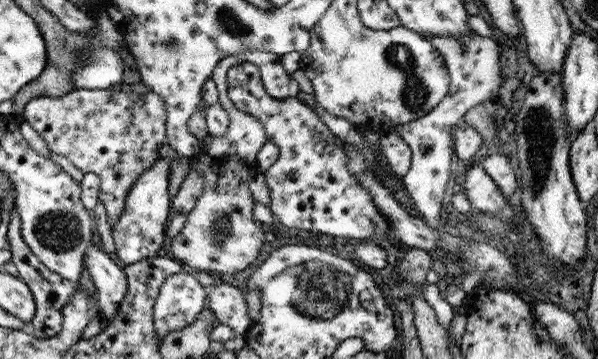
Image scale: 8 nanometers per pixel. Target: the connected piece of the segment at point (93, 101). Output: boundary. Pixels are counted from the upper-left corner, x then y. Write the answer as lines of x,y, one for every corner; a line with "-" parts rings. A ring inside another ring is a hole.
115,84
111,89
81,89
74,90
64,96
49,98
49,96
31,100
26,104
23,119
34,128
48,144
49,150
66,156
84,174
92,172
101,179
98,198
106,208
108,223
113,225
118,221
126,208
126,198
138,178
159,159
159,147
165,144
166,108
163,99
147,85

